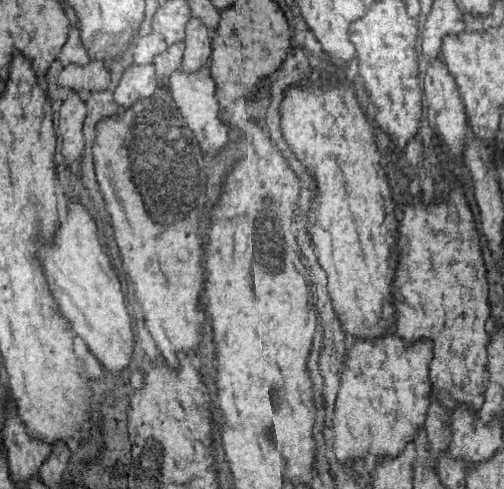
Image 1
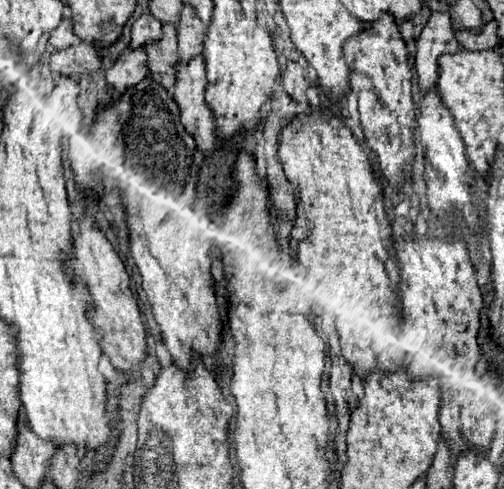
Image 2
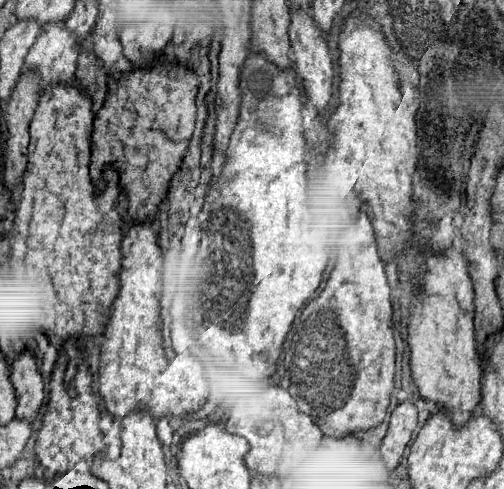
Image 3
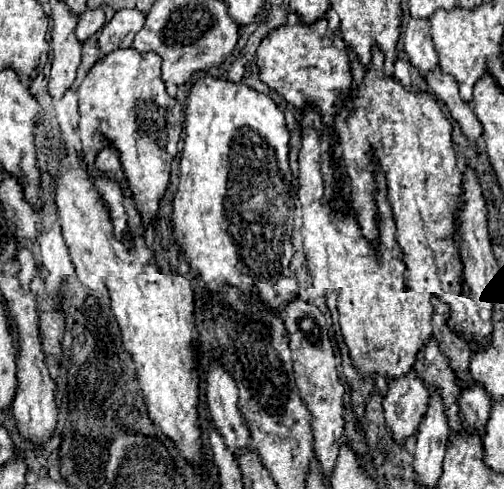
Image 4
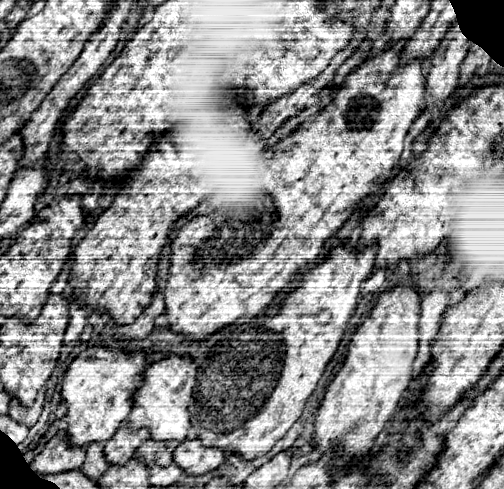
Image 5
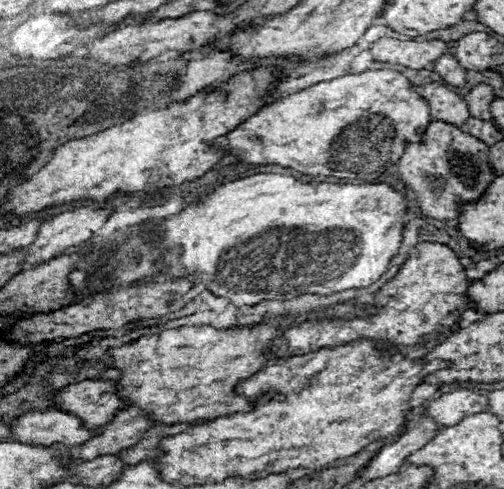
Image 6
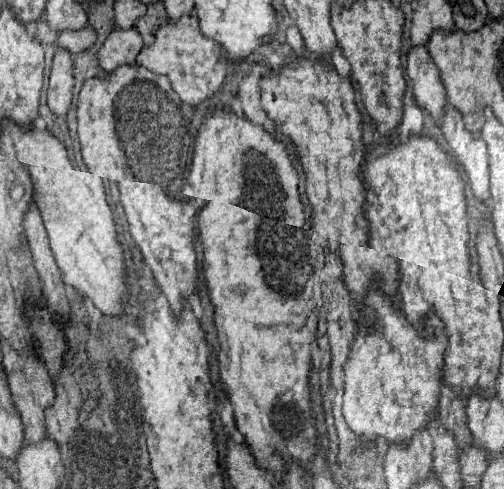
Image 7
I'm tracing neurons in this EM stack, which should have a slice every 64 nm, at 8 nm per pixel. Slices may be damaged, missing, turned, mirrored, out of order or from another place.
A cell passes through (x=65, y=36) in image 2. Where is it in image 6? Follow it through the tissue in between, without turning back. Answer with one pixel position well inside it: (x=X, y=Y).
(x=479, y=51)

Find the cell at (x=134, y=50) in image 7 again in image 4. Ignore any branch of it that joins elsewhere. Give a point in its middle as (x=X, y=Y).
(x=119, y=33)

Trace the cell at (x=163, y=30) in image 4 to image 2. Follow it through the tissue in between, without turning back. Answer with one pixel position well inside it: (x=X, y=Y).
(x=197, y=120)

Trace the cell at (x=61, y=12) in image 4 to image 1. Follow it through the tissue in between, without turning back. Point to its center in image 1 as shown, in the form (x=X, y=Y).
(x=73, y=112)

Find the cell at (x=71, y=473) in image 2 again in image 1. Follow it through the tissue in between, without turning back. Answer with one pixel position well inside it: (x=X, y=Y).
(x=51, y=474)

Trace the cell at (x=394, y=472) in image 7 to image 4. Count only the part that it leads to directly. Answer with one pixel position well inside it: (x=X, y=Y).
(x=407, y=404)

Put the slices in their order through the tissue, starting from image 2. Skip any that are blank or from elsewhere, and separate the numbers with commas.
2, 1, 5, 7, 3, 6, 4

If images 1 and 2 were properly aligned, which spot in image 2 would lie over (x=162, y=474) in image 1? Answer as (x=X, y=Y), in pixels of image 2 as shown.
(x=169, y=461)

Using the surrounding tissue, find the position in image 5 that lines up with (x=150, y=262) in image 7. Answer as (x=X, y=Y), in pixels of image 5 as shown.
(x=341, y=320)

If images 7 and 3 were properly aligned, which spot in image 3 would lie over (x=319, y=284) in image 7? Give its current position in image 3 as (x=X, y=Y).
(x=199, y=209)

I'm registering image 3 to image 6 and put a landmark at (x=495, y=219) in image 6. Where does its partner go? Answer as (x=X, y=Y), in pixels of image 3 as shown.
(x=208, y=473)

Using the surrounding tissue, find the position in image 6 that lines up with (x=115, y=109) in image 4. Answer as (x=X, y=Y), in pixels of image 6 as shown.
(x=373, y=108)

